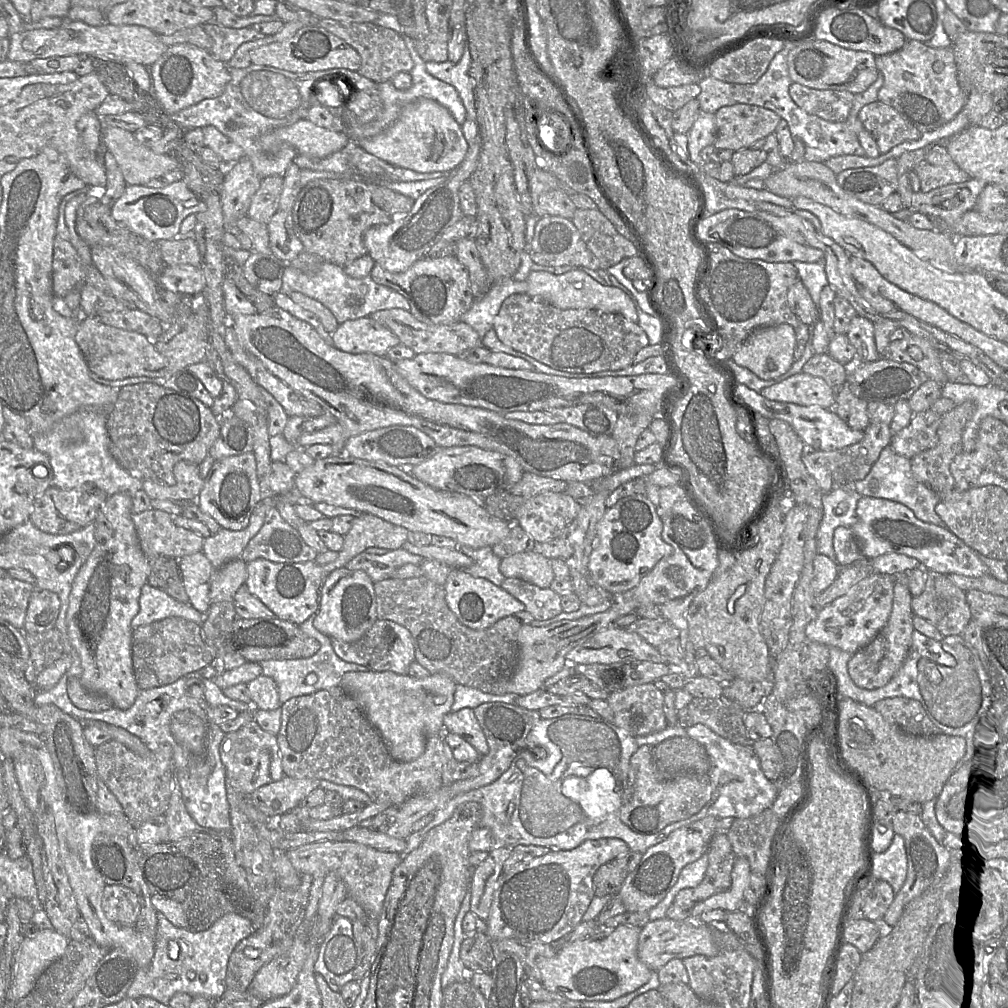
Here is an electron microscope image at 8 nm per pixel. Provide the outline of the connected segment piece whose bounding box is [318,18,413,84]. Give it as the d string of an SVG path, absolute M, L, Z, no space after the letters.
M329 18L320 19L318 26L343 39L353 47L361 58L361 67L358 73L377 84L391 81L399 72L409 73L413 68L413 60L402 33L397 33L373 22L341 22Z

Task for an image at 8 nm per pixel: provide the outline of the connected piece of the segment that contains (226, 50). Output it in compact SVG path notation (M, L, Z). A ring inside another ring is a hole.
M216 21L204 24L203 28L212 39L210 54L225 64L230 61L241 44L266 36L252 27L231 28L217 24Z

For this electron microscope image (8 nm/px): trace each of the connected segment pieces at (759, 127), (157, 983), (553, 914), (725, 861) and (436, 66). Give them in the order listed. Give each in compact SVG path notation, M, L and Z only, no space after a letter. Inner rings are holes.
M737 103L715 113L716 149L738 151L776 131L781 117L764 107Z
M158 911L157 920L155 954L148 966L139 968L127 991L127 998L137 1000L140 997L150 997L165 1005L169 1005L170 999L177 992L188 993L192 997L221 998L227 990L225 979L230 955L240 941L252 934L251 921L236 913L227 913L208 930L193 933L186 928L174 926ZM170 941L178 943L180 948L178 960L169 957L168 943Z
M618 838L591 839L571 850L551 850L543 856L518 863L509 873L501 873L496 882L484 933L491 942L514 939L529 943L556 943L582 921L595 897L593 877L598 868L628 851L629 846Z
M725 831L715 833L707 855L708 867L702 882L697 887L680 890L673 903L700 902L730 888L736 854Z
M468 39L464 53L459 62L453 63L447 60L445 62L426 62L425 64L426 70L429 74L449 85L452 85L457 90L459 97L466 109L467 120L476 121L475 97L473 90L473 80L470 76L470 66L471 55L468 47Z

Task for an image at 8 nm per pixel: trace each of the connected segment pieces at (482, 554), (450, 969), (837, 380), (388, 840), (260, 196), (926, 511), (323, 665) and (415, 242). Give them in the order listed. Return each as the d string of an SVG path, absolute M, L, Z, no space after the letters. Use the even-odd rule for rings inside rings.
M458 546L459 550L473 559L473 564L460 568L476 578L485 578L497 586L502 585L505 576L500 572L499 558L492 550L492 547L471 548L467 546Z
M470 885L461 903L460 910L454 922L454 942L448 959L446 970L442 975L442 990L454 982L462 982L470 980L473 972L466 971L463 963L460 960L460 947L465 938L465 933L462 930L462 921L467 912L470 911L471 890Z
M814 354L804 364L802 372L824 379L837 396L847 380L848 367L851 366L841 364L829 354Z
M360 826L344 830L343 841L357 842L380 851L399 854L404 853L406 848L405 839L394 838L372 828L362 828Z
M269 176L262 179L259 189L252 197L247 216L258 222L268 224L279 210L283 183L284 177L281 176Z
M890 445L886 446L881 451L879 458L873 464L866 477L854 483L854 489L862 496L885 498L902 503L910 508L918 519L926 523L947 527L940 516L935 512L935 506L940 502L942 496L914 478L910 460L911 459L895 453ZM872 479L879 481L880 486L876 490L870 489Z
M314 613L306 621L298 625L306 635L315 638L320 643L320 649L316 654L309 658L265 660L260 662L262 675L272 678L277 684L280 704L293 697L313 694L319 690L339 686L342 676L347 672L369 671L366 666L346 662L337 656L332 647L330 637L315 629L313 621L316 616L317 613Z
M479 134L477 139L469 144L464 160L446 175L443 183L428 189L414 200L409 213L397 217L388 224L377 225L365 231L363 243L367 254L375 263L392 273L408 270L416 261L425 257L446 231L464 216L460 208L458 189L469 180L476 169L480 150Z

